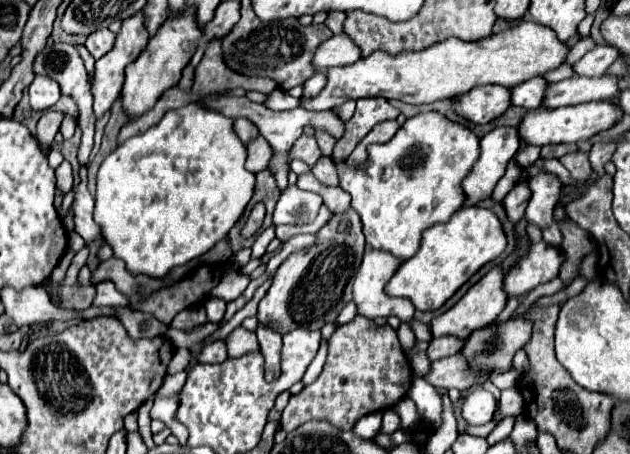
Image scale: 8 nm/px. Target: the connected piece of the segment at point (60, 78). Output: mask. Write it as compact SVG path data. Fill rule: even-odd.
M54 43L52 47L46 47L36 59L34 59L34 75L48 75L52 77L58 85L60 85L60 91L68 97L72 97L76 103L78 103L78 109L80 109L80 117L78 117L78 125L82 129L82 143L78 147L78 163L80 167L86 167L88 165L88 159L90 159L90 151L92 151L92 139L94 139L94 123L96 123L96 117L94 117L94 111L92 111L92 91L90 91L90 81L88 81L88 73L84 69L84 61L80 57L80 53L76 51L74 45L68 45L68 43Z

